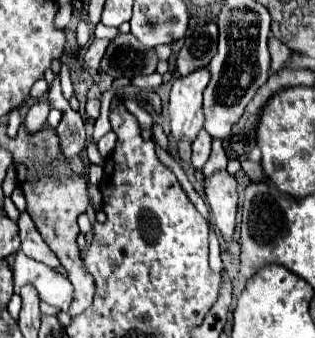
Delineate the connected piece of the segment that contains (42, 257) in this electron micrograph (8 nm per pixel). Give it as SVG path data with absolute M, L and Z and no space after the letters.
M27 211L21 213L17 225L19 225L19 235L21 235L21 251L27 253L29 257L33 257L35 261L43 261L47 267L59 269L59 267L61 267L59 259L57 259L55 253L47 247L47 243L41 239L41 235L39 235L39 231L35 229L35 223L31 223Z

